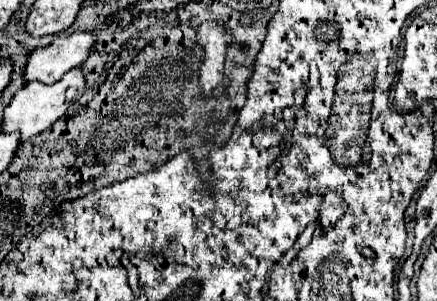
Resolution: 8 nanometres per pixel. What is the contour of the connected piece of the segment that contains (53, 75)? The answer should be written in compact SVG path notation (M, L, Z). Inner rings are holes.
M73 33L69 37L57 37L47 47L37 47L27 57L27 65L23 69L25 81L41 81L45 85L57 83L63 73L81 65L85 57L93 49L93 35L89 33Z

